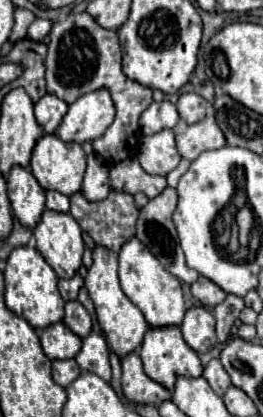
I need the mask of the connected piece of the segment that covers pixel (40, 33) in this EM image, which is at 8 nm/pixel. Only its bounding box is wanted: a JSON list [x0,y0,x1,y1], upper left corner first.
[28,19,52,41]

